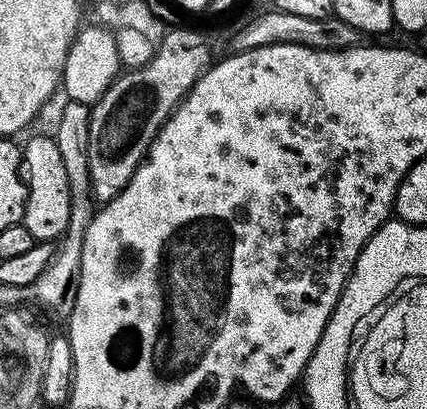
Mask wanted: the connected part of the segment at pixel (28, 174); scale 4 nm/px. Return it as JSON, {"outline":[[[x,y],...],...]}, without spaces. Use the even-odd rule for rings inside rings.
{"outline":[[[50,134],[35,135],[21,147],[22,170],[27,185],[27,204],[23,224],[36,241],[55,241],[66,231],[70,217],[70,191],[68,174],[65,173],[64,158]]]}

